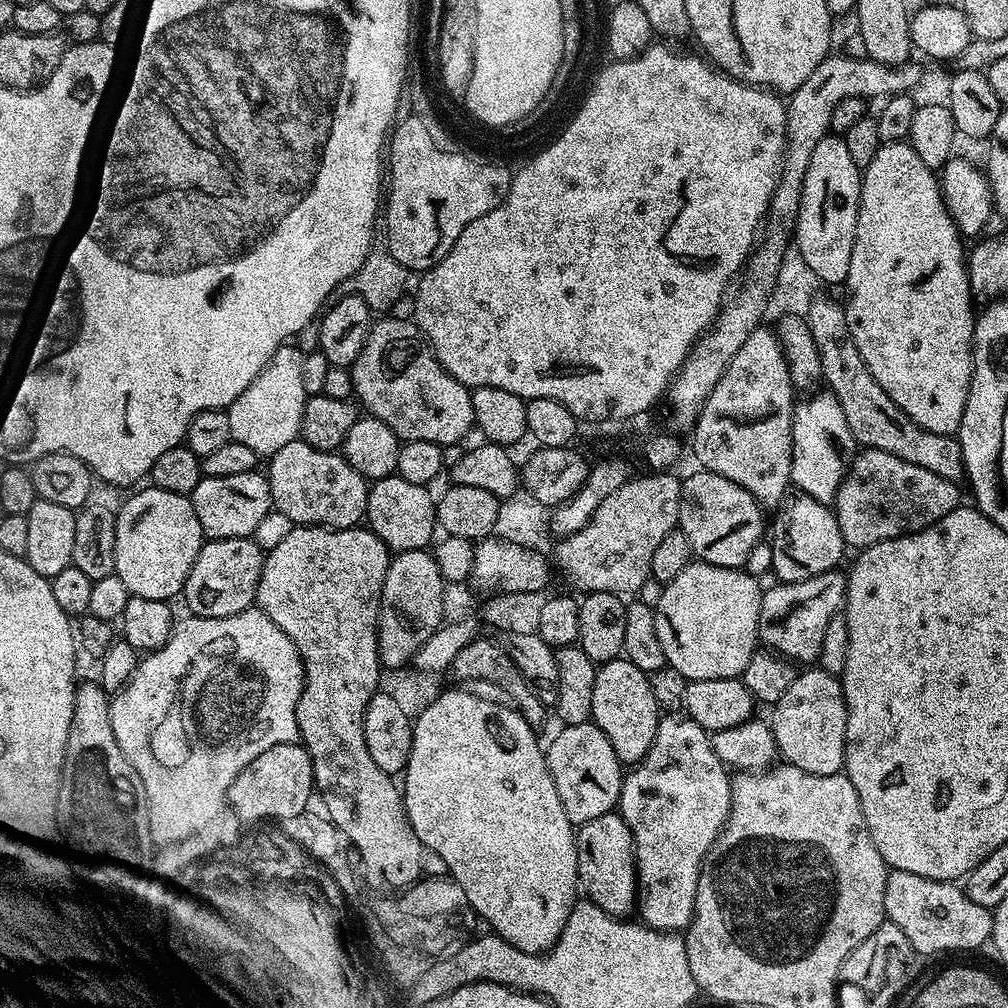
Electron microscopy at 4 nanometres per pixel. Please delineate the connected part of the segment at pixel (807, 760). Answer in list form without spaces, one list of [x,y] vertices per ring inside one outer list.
[[[818,666],[801,667],[799,674],[778,694],[778,698],[771,701],[770,716],[772,712],[772,736],[780,747],[779,755],[793,764],[798,770],[815,776],[834,776],[844,766],[844,703],[842,690],[837,677],[826,674]]]

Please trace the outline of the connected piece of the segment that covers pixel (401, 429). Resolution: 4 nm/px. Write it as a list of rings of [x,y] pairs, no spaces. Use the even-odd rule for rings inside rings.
[[[380,318],[375,321],[374,331],[369,336],[369,343],[365,348],[362,363],[359,365],[360,372],[355,377],[356,391],[357,393],[372,396],[372,408],[371,411],[379,420],[387,422],[393,430],[396,431],[397,436],[400,437],[401,441],[407,442],[409,440],[425,440],[426,442],[434,442],[441,446],[446,444],[458,444],[461,443],[465,438],[464,435],[468,431],[473,431],[476,418],[474,412],[474,406],[472,405],[472,393],[465,384],[458,381],[444,368],[444,363],[436,356],[436,349],[432,346],[432,341],[428,339],[423,327],[419,323],[411,324],[408,320],[384,320],[388,318]]]

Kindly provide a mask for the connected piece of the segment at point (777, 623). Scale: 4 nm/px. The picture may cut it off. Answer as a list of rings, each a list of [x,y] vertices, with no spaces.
[[[833,570],[826,574],[814,574],[814,578],[806,578],[802,582],[779,583],[772,590],[766,590],[760,597],[760,631],[758,639],[762,642],[774,642],[793,649],[815,649],[822,642],[822,634],[830,622],[841,611],[844,598],[848,594],[848,577],[843,571]]]

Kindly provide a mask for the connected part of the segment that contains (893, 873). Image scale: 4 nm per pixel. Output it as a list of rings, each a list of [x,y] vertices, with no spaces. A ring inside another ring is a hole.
[[[889,867],[882,902],[885,913],[906,930],[910,942],[914,942],[921,953],[931,948],[964,948],[967,944],[976,944],[983,936],[985,938],[990,928],[989,913],[970,902],[959,883],[918,874],[914,870]]]

